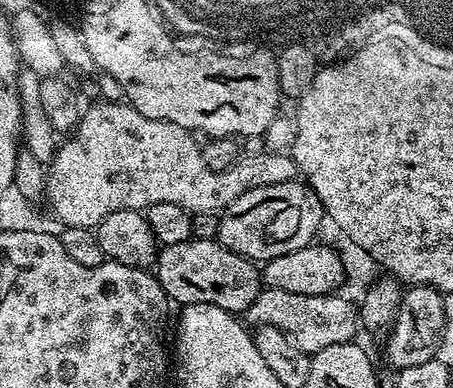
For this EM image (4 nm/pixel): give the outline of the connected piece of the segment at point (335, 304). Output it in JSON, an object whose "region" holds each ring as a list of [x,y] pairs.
{"region":[[[262,288],[257,299],[245,314],[252,326],[272,325],[287,334],[302,353],[312,354],[321,347],[333,347],[333,343],[352,340],[355,332],[361,329],[360,310],[356,302],[346,301],[340,295],[293,295],[293,291],[277,291]]]}

